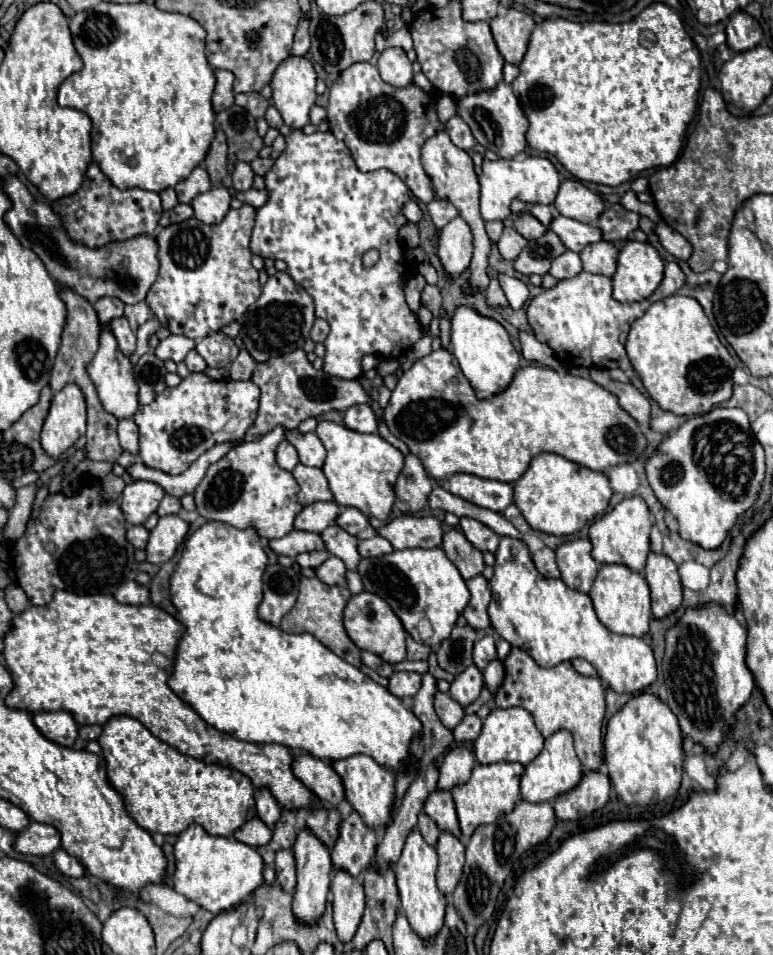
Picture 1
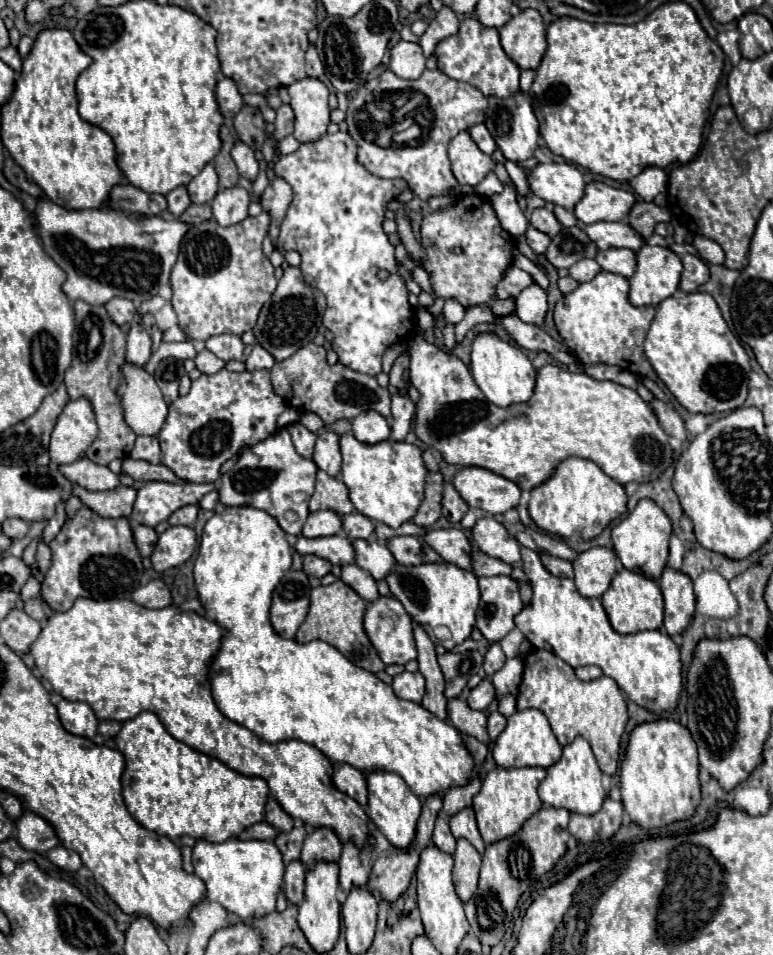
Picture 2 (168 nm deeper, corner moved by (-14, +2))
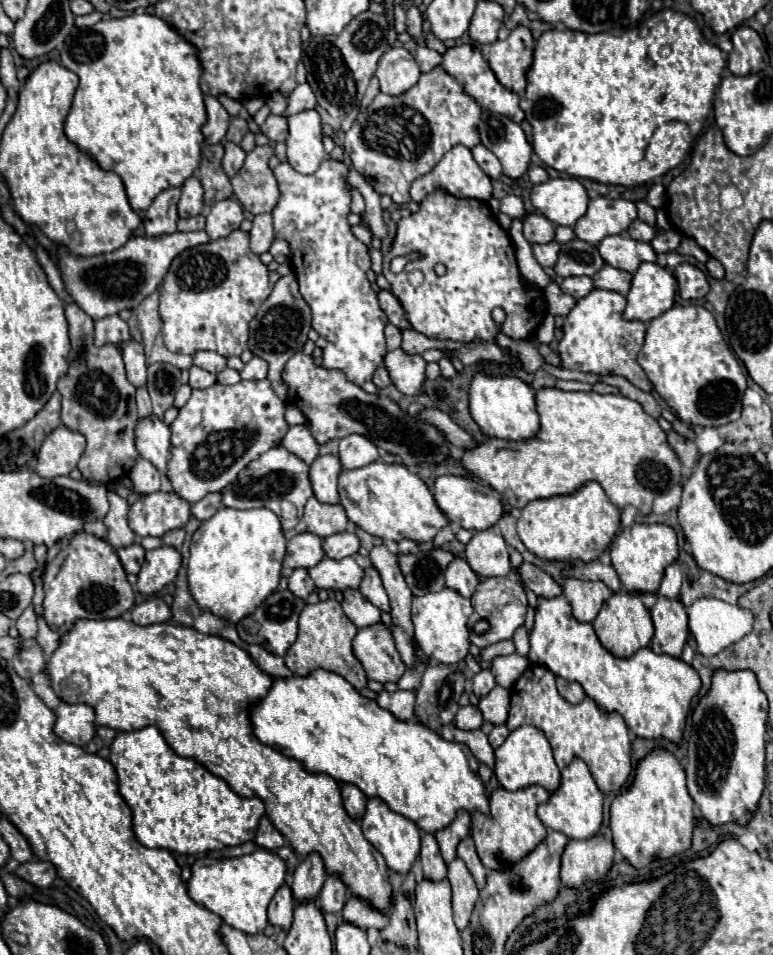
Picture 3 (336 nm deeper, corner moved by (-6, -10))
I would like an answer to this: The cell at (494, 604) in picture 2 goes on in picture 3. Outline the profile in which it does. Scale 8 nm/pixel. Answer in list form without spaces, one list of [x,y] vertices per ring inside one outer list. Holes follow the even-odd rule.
[[[488,578],[480,582],[476,592],[472,594],[472,606],[474,606],[474,614],[468,620],[470,642],[476,644],[478,648],[486,648],[500,640],[512,638],[514,630],[524,624],[528,602],[522,586],[512,578]]]

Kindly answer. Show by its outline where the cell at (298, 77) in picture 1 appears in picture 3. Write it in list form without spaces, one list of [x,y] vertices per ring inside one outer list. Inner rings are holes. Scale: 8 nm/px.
[[[302,110],[288,116],[290,134],[286,138],[288,146],[288,164],[302,172],[312,174],[326,158],[322,146],[322,122],[316,110]]]

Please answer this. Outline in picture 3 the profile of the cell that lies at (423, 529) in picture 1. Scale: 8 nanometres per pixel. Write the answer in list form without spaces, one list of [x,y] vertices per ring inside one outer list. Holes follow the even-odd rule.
[[[454,556],[454,560],[448,564],[448,568],[444,570],[444,580],[448,588],[458,590],[462,596],[472,596],[472,592],[478,586],[478,576],[472,572],[472,568],[468,566],[468,562],[460,556]]]

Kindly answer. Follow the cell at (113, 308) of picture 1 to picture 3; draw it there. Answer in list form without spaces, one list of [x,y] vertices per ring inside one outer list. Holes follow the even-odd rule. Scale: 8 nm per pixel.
[[[106,316],[94,322],[94,332],[96,332],[96,346],[102,344],[122,344],[130,340],[128,334],[128,324],[118,316]]]

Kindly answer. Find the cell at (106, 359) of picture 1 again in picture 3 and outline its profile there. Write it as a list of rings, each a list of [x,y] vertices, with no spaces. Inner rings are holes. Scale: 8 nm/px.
[[[156,414],[138,418],[134,428],[134,442],[140,456],[156,464],[162,474],[166,474],[166,462],[170,452],[170,428]]]

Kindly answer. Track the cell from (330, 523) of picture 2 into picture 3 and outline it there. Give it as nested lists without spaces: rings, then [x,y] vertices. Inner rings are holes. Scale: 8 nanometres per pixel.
[[[302,532],[302,534],[294,534],[288,540],[284,566],[288,566],[288,568],[310,568],[312,564],[318,564],[324,556],[326,554],[322,548],[322,538],[312,534],[312,532]]]

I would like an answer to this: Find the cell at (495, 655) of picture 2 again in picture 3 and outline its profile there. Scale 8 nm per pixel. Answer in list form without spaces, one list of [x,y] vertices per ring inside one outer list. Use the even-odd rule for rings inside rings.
[[[480,670],[480,672],[472,678],[472,690],[474,690],[474,694],[476,694],[478,698],[486,696],[494,686],[496,686],[496,680],[494,680],[494,676],[492,676],[490,670]]]

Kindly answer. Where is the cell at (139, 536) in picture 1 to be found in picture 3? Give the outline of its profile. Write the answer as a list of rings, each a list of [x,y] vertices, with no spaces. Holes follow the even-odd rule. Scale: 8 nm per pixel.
[[[130,544],[126,548],[118,548],[116,552],[118,552],[120,562],[122,562],[126,572],[132,572],[132,574],[140,572],[140,566],[144,562],[144,548],[142,548],[142,544]]]

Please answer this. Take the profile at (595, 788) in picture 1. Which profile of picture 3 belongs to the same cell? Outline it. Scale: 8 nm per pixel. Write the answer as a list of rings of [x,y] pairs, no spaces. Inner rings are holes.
[[[602,832],[586,840],[568,840],[562,854],[562,882],[580,886],[586,880],[600,880],[614,860],[614,844]]]

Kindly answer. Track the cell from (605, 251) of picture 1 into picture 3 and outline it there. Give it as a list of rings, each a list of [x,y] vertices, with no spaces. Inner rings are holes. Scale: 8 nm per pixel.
[[[604,264],[602,270],[598,270],[594,276],[594,286],[596,288],[604,288],[604,290],[612,290],[612,292],[618,292],[622,296],[628,294],[628,288],[630,288],[630,280],[632,280],[632,274],[626,272],[626,270],[618,270],[614,266],[608,266]]]

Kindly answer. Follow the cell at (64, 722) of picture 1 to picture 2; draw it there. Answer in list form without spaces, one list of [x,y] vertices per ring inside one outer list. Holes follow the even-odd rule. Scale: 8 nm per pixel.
[[[60,700],[58,702],[58,716],[62,726],[76,736],[94,738],[98,730],[98,718],[90,704],[86,702],[72,702],[72,700]]]

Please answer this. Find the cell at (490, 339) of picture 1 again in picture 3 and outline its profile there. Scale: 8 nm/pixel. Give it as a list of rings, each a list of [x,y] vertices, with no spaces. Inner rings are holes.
[[[476,372],[470,382],[470,414],[486,436],[524,440],[536,436],[540,422],[534,406],[534,390],[518,376],[488,376]]]

